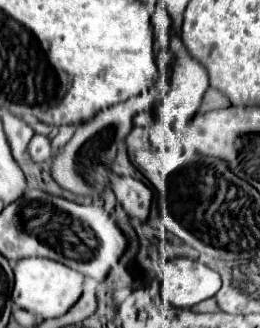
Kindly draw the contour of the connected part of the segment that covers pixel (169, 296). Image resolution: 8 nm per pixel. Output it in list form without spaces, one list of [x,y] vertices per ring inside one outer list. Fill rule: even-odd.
[[[186,257],[164,261],[160,265],[160,281],[164,299],[182,309],[214,297],[222,285],[216,271]]]

